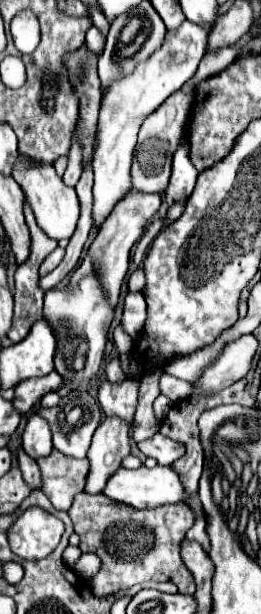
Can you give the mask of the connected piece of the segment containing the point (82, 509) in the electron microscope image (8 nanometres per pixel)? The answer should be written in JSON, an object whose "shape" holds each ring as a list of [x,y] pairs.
{"shape":[[[81,492],[75,496],[73,506],[69,508],[69,518],[73,520],[75,532],[81,538],[79,548],[83,552],[93,552],[101,558],[101,570],[91,578],[91,590],[95,592],[95,596],[111,596],[117,594],[121,590],[131,588],[133,584],[139,582],[173,582],[181,594],[193,594],[195,592],[195,582],[191,572],[185,568],[181,556],[179,556],[179,548],[181,548],[181,540],[187,534],[187,530],[193,526],[195,522],[195,514],[189,506],[185,504],[169,504],[169,506],[159,506],[159,508],[149,508],[149,510],[135,510],[127,504],[119,504],[109,500],[103,494],[87,494]]]}

